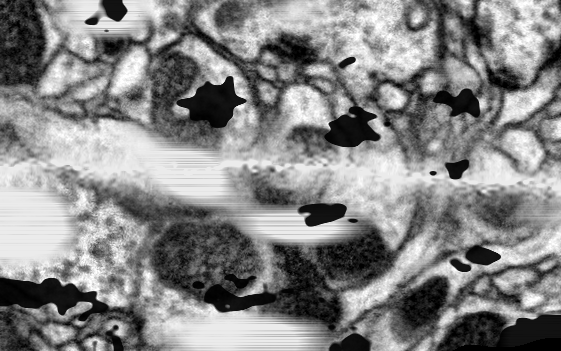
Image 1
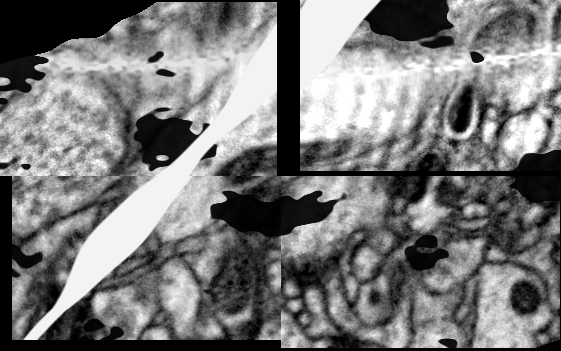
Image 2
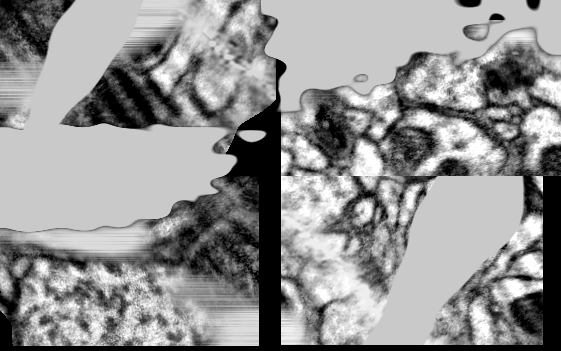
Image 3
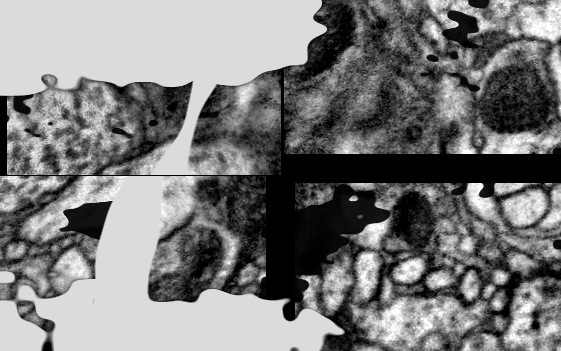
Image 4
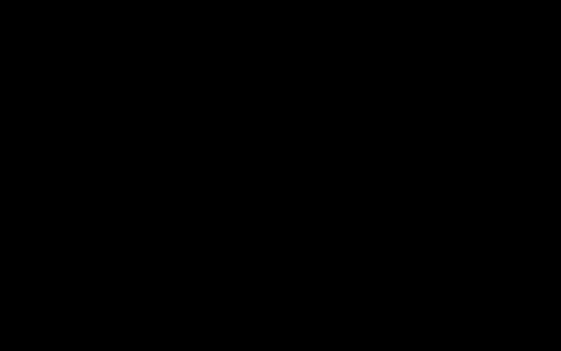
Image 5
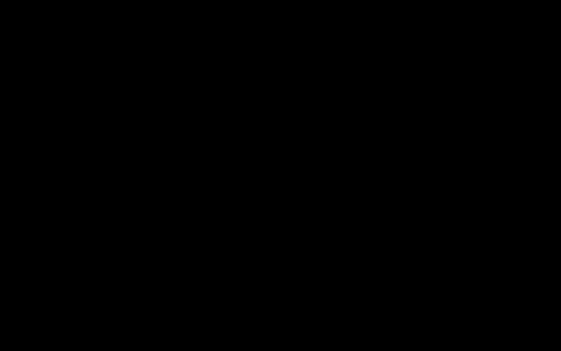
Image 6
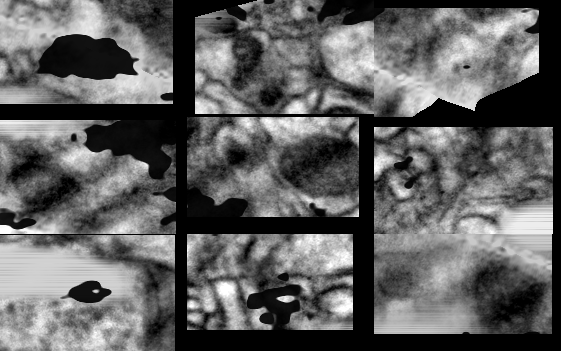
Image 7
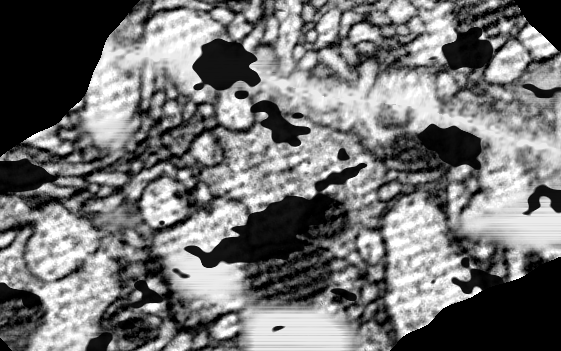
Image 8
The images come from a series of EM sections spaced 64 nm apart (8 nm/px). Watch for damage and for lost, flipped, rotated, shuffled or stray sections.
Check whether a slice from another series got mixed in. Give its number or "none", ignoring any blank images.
8

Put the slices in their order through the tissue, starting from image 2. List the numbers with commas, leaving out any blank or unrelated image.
2, 7, 4, 3, 1

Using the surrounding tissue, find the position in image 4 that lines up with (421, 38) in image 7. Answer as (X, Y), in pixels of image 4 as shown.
(419, 48)

